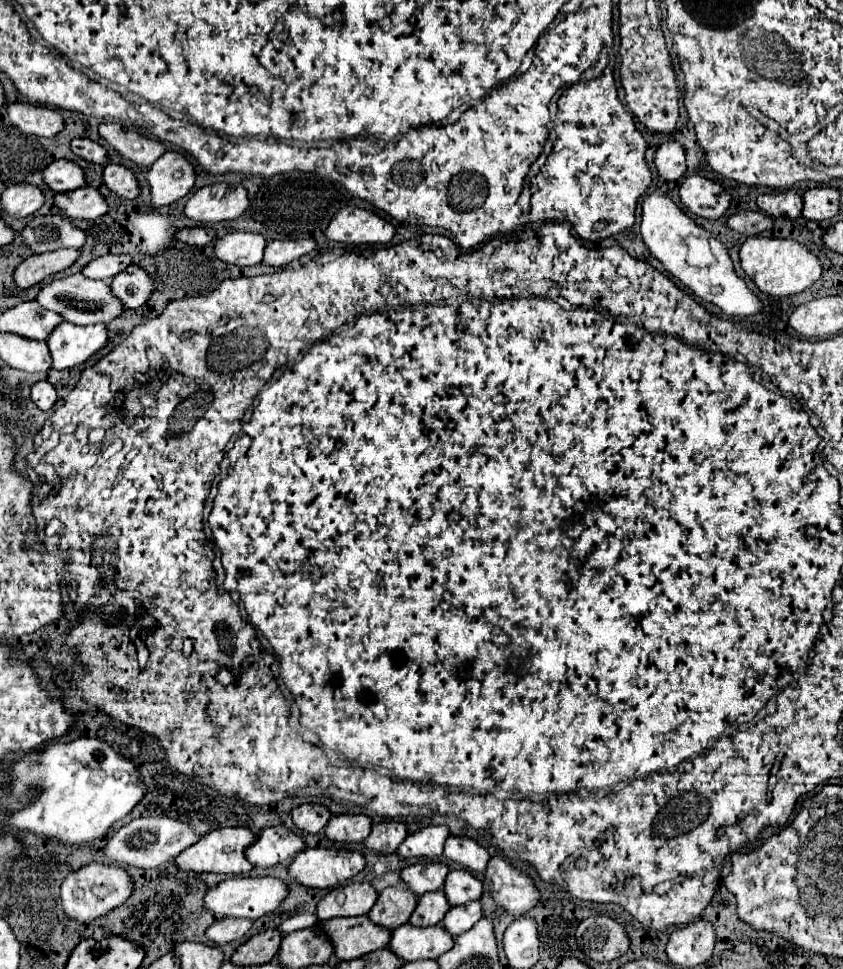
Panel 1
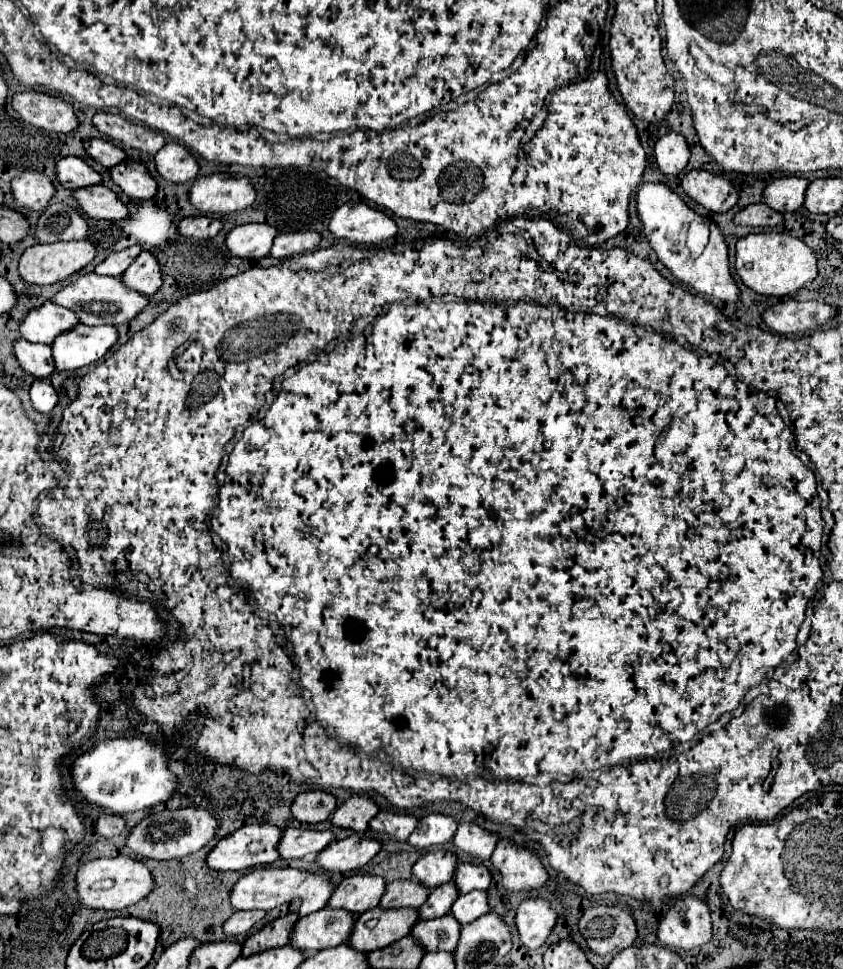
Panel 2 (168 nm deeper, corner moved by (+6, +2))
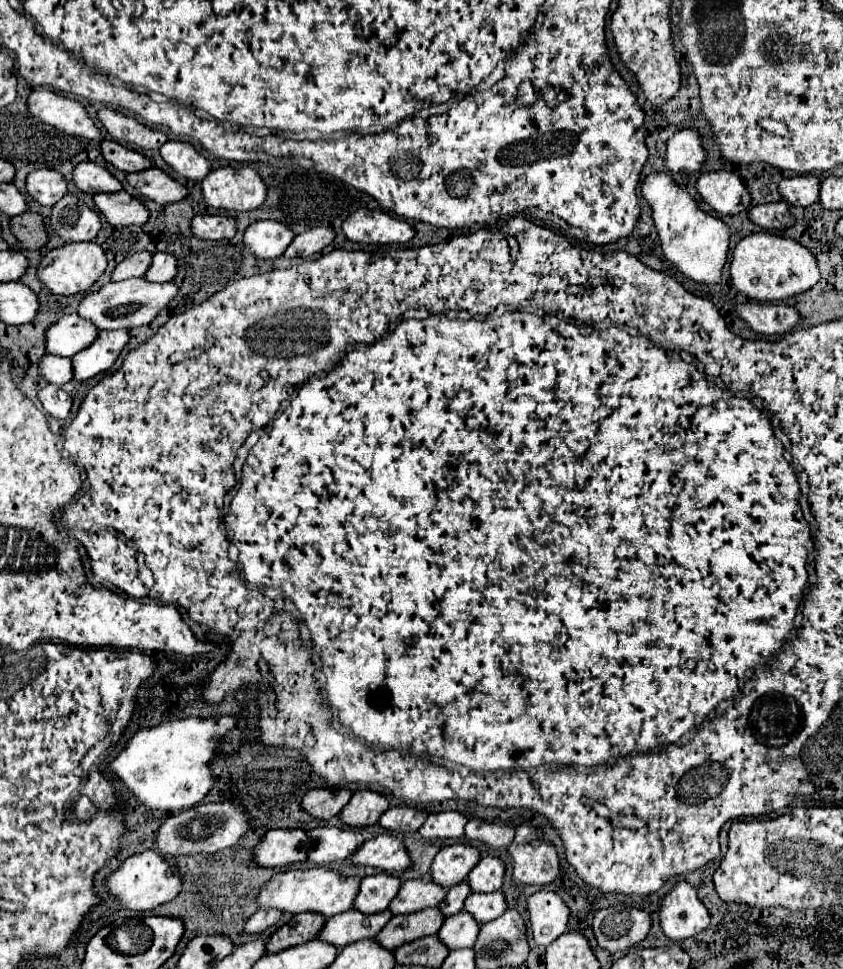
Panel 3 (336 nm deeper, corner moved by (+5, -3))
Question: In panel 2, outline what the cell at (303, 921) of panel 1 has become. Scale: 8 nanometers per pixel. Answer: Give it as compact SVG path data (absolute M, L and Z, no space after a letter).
M255 868L235 882L231 890L231 906L233 910L273 910L285 902L291 902L293 898L301 898L303 904L297 913L299 917L304 917L321 910L327 904L333 888L335 886L329 884L325 874L309 874L295 868Z

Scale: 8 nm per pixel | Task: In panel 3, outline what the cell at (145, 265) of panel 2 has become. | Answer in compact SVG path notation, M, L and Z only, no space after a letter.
M156 253L150 271L146 273L146 279L152 283L166 283L176 277L176 271L176 257L172 253Z

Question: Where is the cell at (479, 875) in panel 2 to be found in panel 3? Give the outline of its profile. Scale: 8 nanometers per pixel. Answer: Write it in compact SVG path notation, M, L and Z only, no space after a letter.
M484 857L468 875L468 883L470 883L472 891L492 893L502 887L504 871L506 871L506 867L498 857Z

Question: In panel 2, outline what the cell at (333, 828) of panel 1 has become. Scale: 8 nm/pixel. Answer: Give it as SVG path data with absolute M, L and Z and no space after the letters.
M353 796L347 802L343 802L331 818L331 824L337 828L349 828L353 832L365 832L369 826L369 820L379 812L373 800L363 796Z

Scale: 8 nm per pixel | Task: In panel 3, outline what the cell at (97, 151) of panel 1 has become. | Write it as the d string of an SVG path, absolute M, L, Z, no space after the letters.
M102 141L102 155L108 163L112 163L116 169L126 171L126 173L144 171L144 169L152 167L152 163L146 155L142 155L134 149L128 149L120 143L114 143L114 141Z

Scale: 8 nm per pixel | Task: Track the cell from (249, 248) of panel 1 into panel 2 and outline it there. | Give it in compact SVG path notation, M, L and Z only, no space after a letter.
M241 224L227 234L225 246L237 258L259 260L269 254L275 236L277 230L269 224Z

